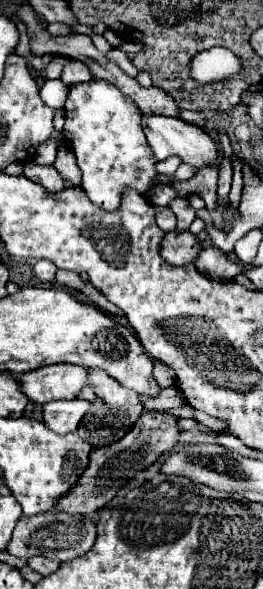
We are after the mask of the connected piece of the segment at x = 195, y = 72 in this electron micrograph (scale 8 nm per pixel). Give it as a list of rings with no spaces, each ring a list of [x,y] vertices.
[[[224,46],[202,50],[190,62],[190,76],[198,80],[198,84],[214,84],[230,80],[240,70],[242,70],[242,60]]]

